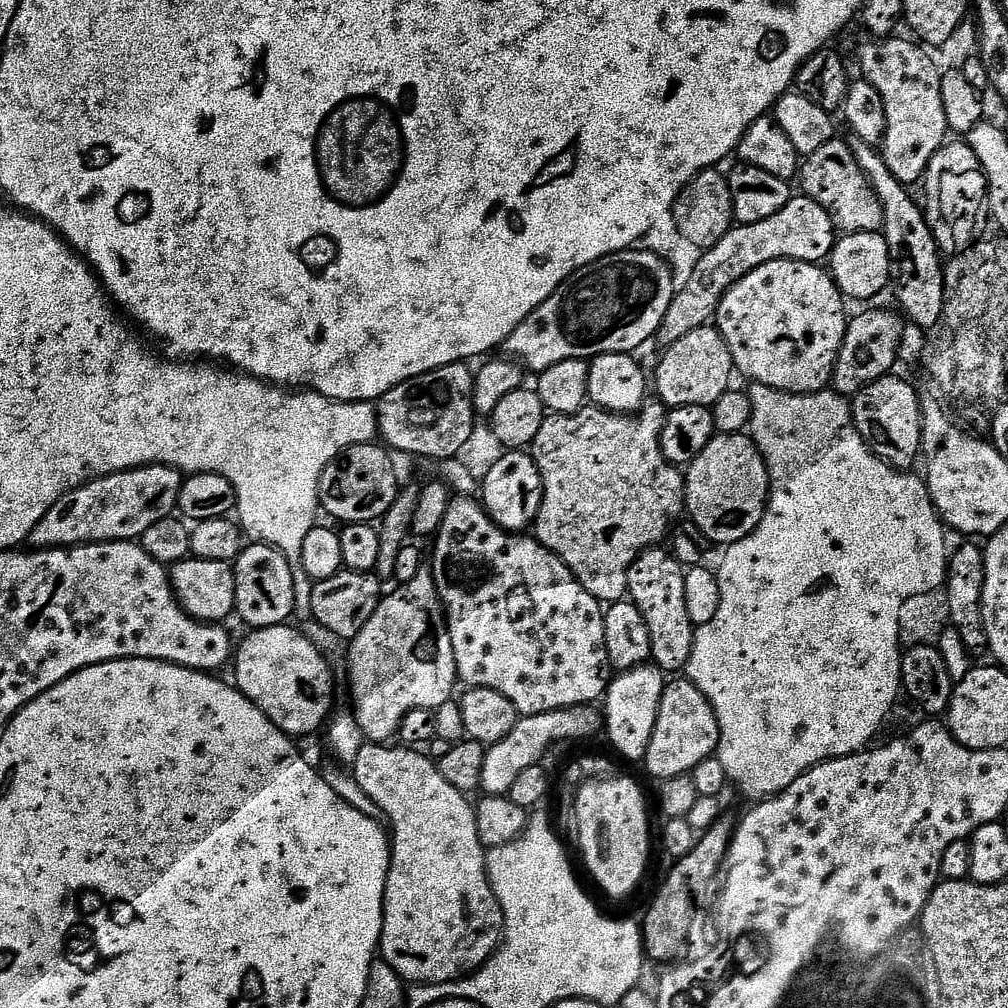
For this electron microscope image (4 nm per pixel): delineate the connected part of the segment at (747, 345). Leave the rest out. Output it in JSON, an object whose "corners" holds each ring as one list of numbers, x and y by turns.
{"corners":[[775,260,746,274,724,295,716,311,714,324,730,346,730,354,739,375,749,376,752,384,805,396,811,392,823,392,831,385,828,383,832,380,836,359,842,356,846,348,850,316,844,313,844,305,845,296,820,264]]}

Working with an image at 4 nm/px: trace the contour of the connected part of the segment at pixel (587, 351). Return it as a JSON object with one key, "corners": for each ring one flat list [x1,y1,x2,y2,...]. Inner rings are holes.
{"corners":[[629,250,627,252,616,252,613,256,606,256,597,264,592,264,588,268,576,273,558,289,550,298,546,298,546,302,542,302,542,306,538,306,538,310,534,310,525,318,518,326,518,330,514,330,514,334,510,334,506,345,507,355,515,358,529,373,539,374,545,372,550,366,558,366,558,362,570,362,571,360,591,360,593,356,601,356,602,354,622,354,623,352,635,353,647,340,653,339,656,332,662,327,662,318,666,317,666,310,670,310,670,302,676,297,678,291,678,280,672,277,672,268,659,256,656,252,636,252,640,250]]}

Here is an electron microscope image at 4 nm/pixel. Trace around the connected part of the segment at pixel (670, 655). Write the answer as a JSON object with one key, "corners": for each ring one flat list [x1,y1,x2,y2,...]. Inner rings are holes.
{"corners":[[645,554,628,568,628,590,627,595,630,597,630,603,638,610,638,614,642,614,642,618,646,618,646,630,650,630,650,646,652,647,651,663,657,664,664,672,676,672,672,674,680,674,687,669,690,662,690,654,692,653,692,647,694,646,694,638,696,637,697,625,690,622,690,613,686,610,686,584,684,582,685,569,676,561,676,557,671,554,665,554,665,556,652,556,656,554]]}

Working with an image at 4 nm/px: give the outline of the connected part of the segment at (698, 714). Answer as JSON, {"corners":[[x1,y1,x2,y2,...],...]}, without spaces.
{"corners":[[676,678,659,693,660,709,654,732,646,750,643,767,648,767,656,782,687,776,698,766,698,762,709,759,720,744,718,718,710,702,687,678]]}

